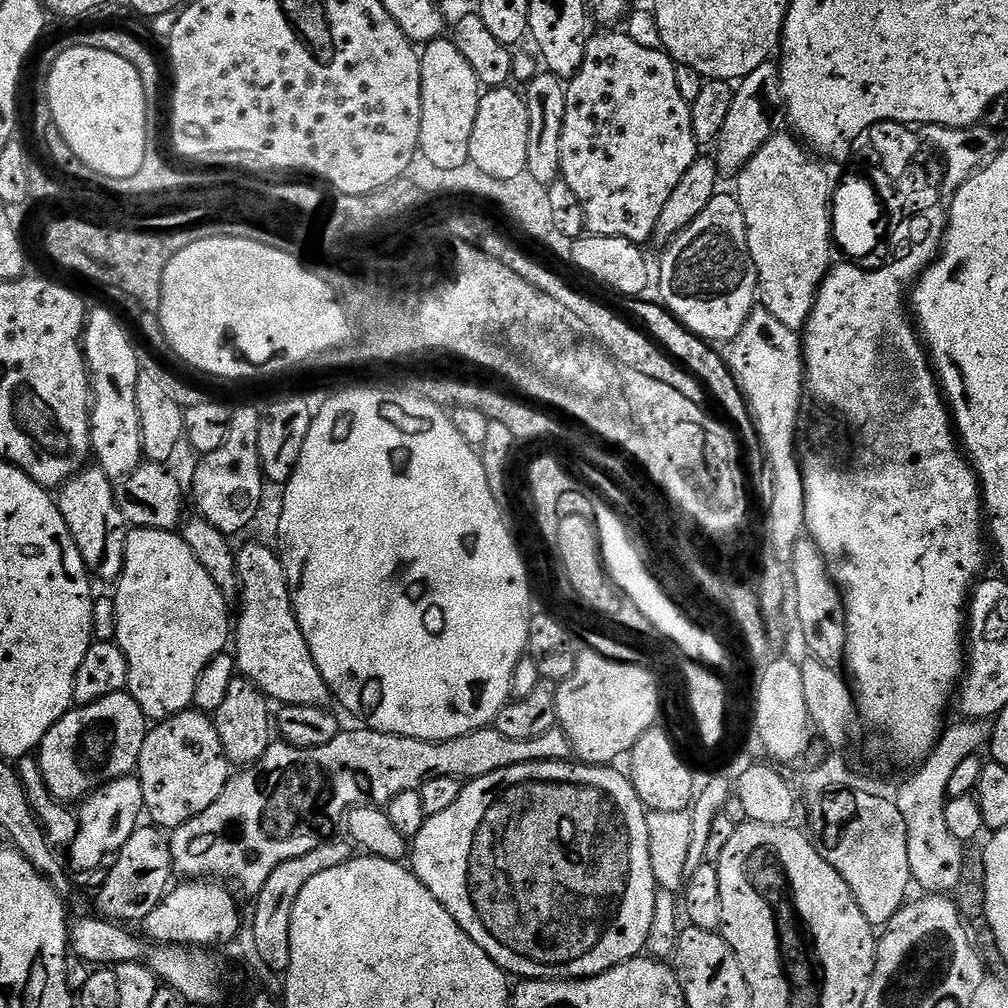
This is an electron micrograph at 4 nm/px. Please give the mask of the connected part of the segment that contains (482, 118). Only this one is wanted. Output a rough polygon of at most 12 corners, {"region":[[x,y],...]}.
{"region":[[512,86],[481,95],[470,163],[494,178],[528,171],[530,118]]}

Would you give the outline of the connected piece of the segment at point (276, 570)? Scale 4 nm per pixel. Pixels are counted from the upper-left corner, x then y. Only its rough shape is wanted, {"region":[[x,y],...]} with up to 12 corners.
{"region":[[237,551],[239,675],[277,705],[327,705],[279,555]]}

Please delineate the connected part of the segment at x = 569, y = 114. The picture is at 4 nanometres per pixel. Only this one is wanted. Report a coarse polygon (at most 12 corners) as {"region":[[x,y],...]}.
{"region":[[588,37],[560,174],[644,246],[698,157],[677,63]]}

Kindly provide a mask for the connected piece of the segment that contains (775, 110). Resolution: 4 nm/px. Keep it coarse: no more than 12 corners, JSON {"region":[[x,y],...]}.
{"region":[[769,62],[735,85],[714,145],[735,178],[777,131],[780,70]]}

